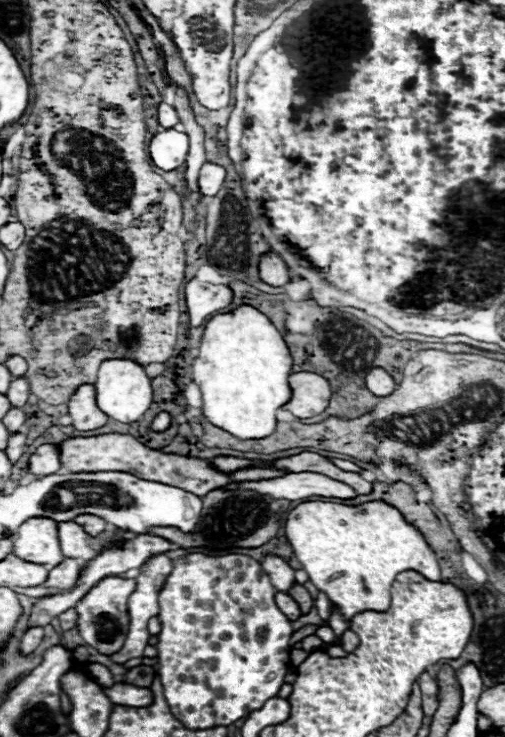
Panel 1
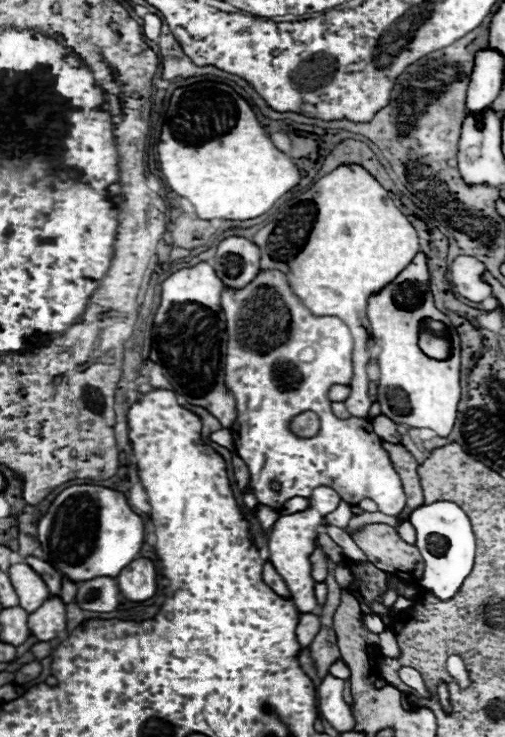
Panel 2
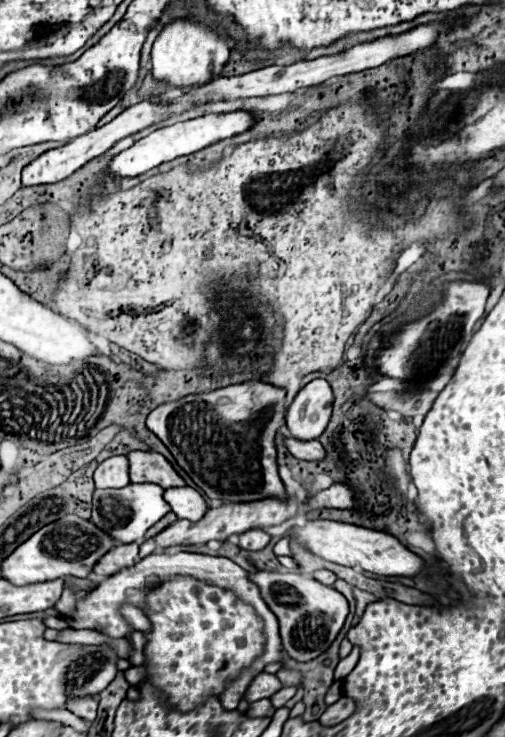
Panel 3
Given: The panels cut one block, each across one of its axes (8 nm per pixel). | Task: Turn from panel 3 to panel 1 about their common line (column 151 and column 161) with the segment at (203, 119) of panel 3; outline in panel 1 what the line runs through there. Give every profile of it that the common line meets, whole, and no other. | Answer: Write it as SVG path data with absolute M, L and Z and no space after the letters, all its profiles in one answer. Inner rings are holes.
M174 128L164 130L162 134L156 134L150 140L150 158L152 164L158 166L164 172L176 170L186 162L188 156L188 136L184 132L178 132Z

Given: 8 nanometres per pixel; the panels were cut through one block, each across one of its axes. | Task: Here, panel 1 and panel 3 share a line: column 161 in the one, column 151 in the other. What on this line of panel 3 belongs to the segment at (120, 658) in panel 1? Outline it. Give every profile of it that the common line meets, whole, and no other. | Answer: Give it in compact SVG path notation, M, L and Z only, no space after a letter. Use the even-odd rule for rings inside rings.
M178 552L178 554L150 554L148 558L140 560L136 566L132 568L126 568L126 570L120 570L118 574L114 574L112 578L106 578L102 580L102 584L92 590L86 598L78 600L76 602L76 628L88 628L88 630L96 630L104 636L110 636L110 638L124 638L128 634L132 634L132 626L122 618L120 614L120 608L124 604L132 604L140 610L146 610L146 594L148 590L154 590L162 580L166 578L174 578L174 576L192 576L196 580L202 580L202 582L208 582L210 586L220 586L224 590L230 590L234 592L240 600L244 600L246 604L252 604L256 614L260 614L262 622L264 622L264 652L260 654L260 658L256 658L256 662L248 668L244 668L240 672L240 678L234 678L226 688L224 688L224 694L220 694L220 702L222 702L222 708L226 712L234 710L240 702L240 698L244 696L250 680L254 676L258 676L266 664L272 664L272 662L280 662L282 660L282 644L280 644L280 634L278 634L278 620L276 616L268 610L268 606L264 604L264 600L260 598L260 592L258 588L248 580L248 574L246 570L242 570L238 564L234 564L232 560L228 558L222 558L222 556L208 556L208 554L192 554L192 552Z

